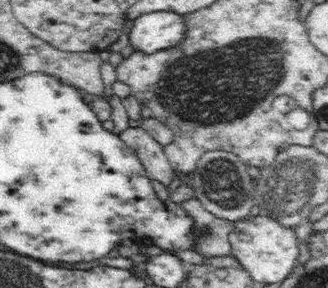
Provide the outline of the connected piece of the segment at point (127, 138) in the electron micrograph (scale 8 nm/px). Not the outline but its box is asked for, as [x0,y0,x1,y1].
[117,127,173,188]

